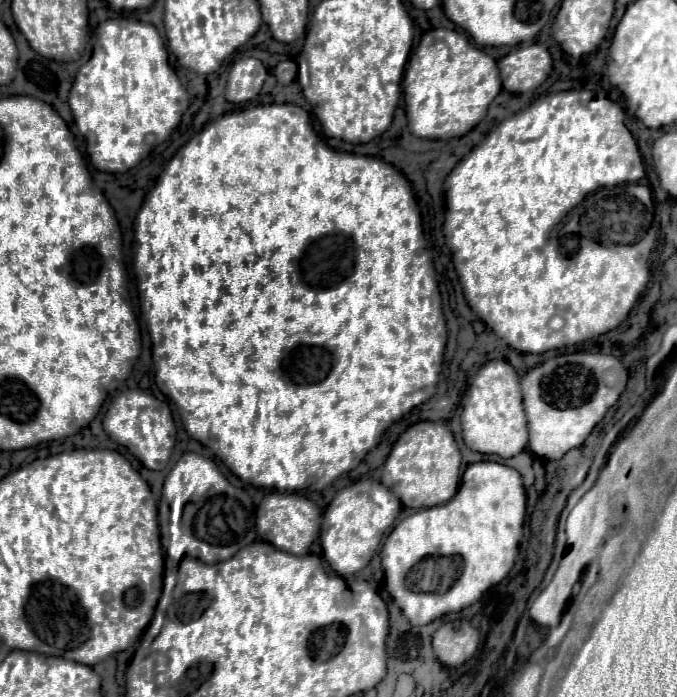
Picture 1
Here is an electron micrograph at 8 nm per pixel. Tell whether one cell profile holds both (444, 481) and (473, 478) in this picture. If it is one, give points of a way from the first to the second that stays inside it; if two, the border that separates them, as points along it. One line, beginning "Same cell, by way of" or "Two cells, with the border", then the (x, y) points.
Two cells, with the border (423, 508), (440, 506), (452, 500), (458, 492), (462, 470)

